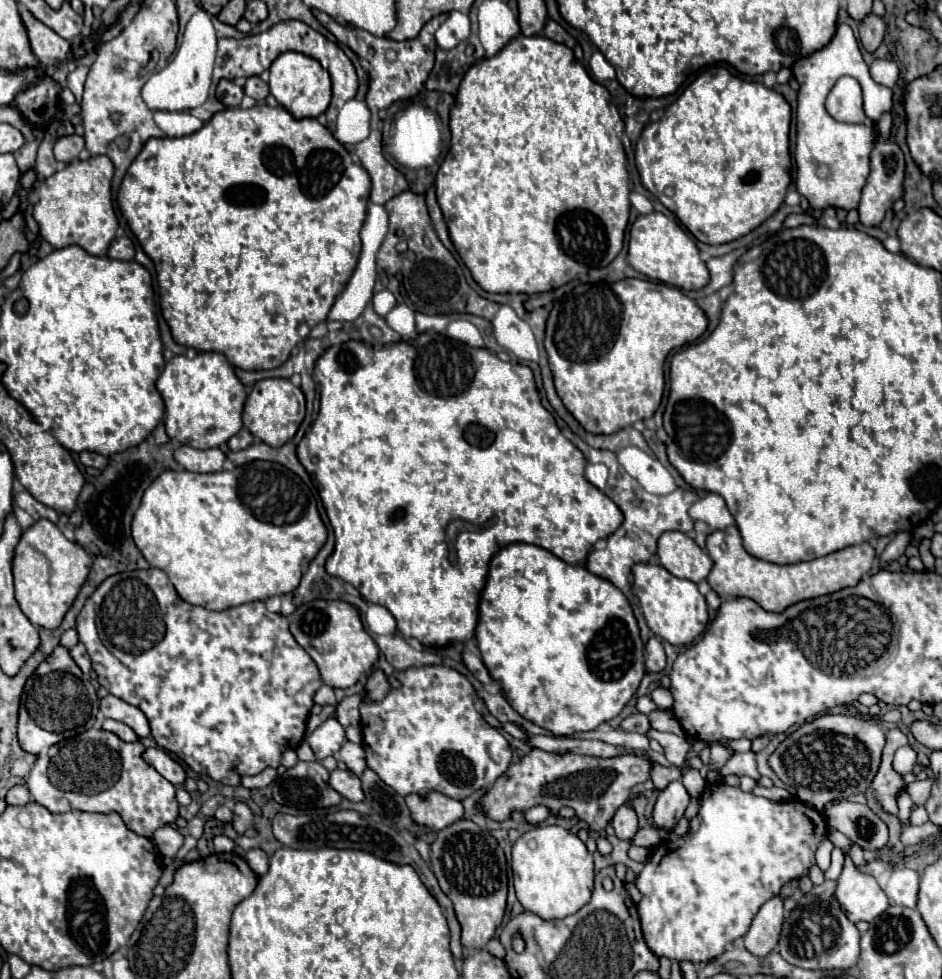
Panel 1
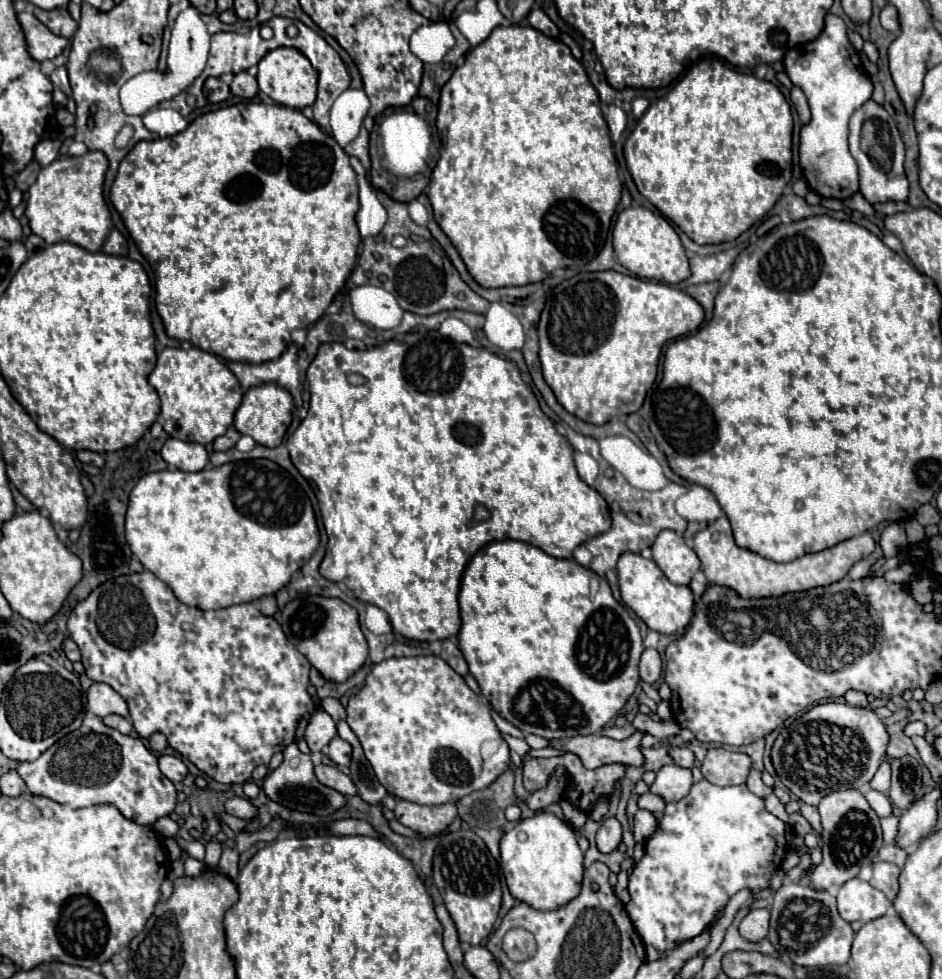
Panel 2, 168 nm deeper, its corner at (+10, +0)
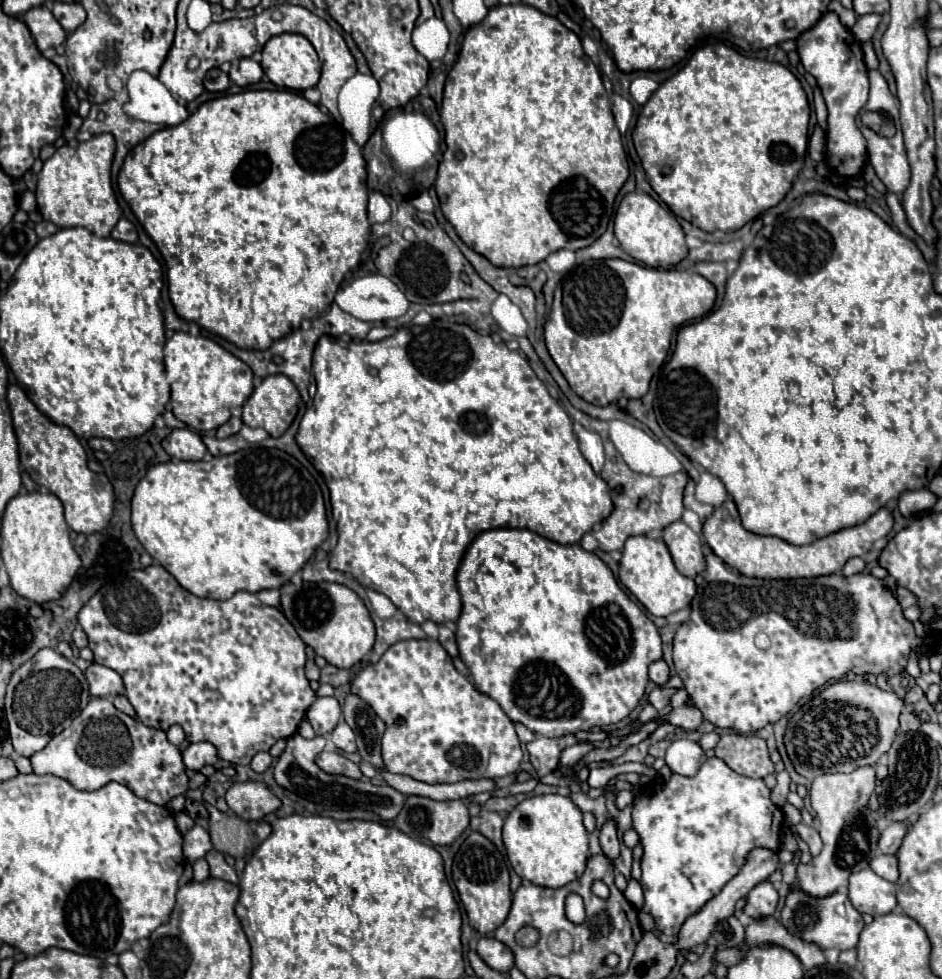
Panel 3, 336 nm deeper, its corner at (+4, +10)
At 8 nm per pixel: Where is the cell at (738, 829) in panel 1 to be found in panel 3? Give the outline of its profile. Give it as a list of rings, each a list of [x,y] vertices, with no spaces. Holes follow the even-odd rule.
[[[707,758],[699,772],[691,778],[671,776],[657,792],[643,792],[635,800],[633,828],[637,830],[643,844],[641,858],[641,886],[645,894],[643,912],[655,920],[655,930],[667,936],[675,936],[683,922],[699,912],[721,888],[745,866],[747,856],[753,848],[779,850],[779,834],[783,830],[783,810],[771,802],[771,790],[763,780],[747,778],[723,764],[719,758]]]

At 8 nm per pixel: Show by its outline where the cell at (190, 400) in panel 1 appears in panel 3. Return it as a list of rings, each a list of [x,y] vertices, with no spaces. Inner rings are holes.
[[[175,332],[165,344],[165,372],[171,384],[171,406],[177,420],[197,432],[215,430],[231,418],[231,412],[251,396],[253,372],[207,336]]]

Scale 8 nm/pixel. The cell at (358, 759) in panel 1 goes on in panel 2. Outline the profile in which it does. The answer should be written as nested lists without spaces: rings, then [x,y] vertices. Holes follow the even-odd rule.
[[[335,736],[329,746],[327,746],[327,756],[335,762],[335,764],[341,764],[341,766],[349,766],[351,762],[351,746],[341,740],[339,736]]]

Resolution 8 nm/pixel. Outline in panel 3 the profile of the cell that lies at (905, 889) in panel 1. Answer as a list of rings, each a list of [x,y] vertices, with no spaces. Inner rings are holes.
[[[879,854],[871,860],[871,870],[875,874],[879,874],[881,878],[889,880],[889,882],[897,882],[899,878],[899,862],[897,862],[897,856],[891,856],[891,854]]]

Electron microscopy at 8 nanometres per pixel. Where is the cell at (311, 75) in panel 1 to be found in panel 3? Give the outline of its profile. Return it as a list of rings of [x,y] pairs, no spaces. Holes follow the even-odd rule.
[[[279,34],[273,36],[265,46],[263,46],[263,60],[261,60],[263,72],[267,74],[267,78],[279,86],[279,88],[287,88],[287,90],[307,90],[317,86],[319,78],[321,78],[321,60],[315,52],[315,48],[311,46],[311,42],[301,36],[301,34]]]

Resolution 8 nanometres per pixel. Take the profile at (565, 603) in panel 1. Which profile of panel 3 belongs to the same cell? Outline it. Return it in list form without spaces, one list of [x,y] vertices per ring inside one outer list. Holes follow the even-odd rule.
[[[499,528],[499,530],[481,532],[473,540],[469,550],[465,552],[465,558],[457,570],[457,588],[461,594],[461,602],[463,602],[463,610],[461,610],[461,616],[457,620],[457,632],[455,632],[461,660],[467,664],[475,686],[481,692],[489,694],[493,700],[497,700],[499,706],[503,708],[503,712],[513,722],[525,724],[535,734],[565,736],[565,734],[575,734],[577,730],[589,730],[595,726],[609,726],[609,724],[615,724],[615,722],[627,718],[629,712],[637,706],[637,702],[645,694],[645,686],[649,682],[647,666],[653,660],[659,660],[663,656],[657,626],[619,588],[609,566],[601,558],[597,558],[595,554],[583,550],[579,544],[563,546],[563,544],[547,540],[547,538],[543,538],[531,530],[519,530],[519,528]]]

